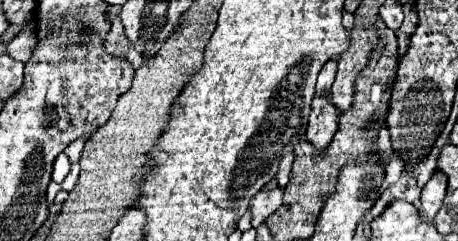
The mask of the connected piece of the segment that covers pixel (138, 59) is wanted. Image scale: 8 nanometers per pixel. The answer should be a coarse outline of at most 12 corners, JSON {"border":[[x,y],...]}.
{"border":[[119,16],[105,36],[105,52],[139,70],[143,56],[123,40]]}

